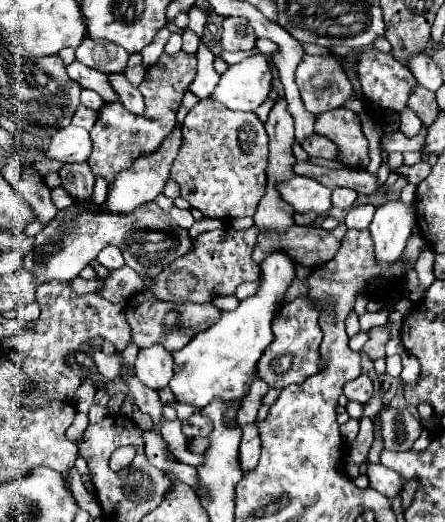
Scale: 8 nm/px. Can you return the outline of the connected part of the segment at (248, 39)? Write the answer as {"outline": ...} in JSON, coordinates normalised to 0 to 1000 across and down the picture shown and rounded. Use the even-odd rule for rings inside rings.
{"outline":[[[508,34],[499,46],[499,92],[512,100],[526,96],[566,96],[575,88],[575,65],[562,54],[557,38],[544,34]]]}

